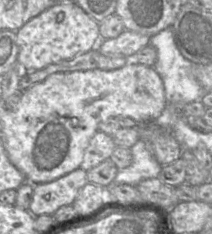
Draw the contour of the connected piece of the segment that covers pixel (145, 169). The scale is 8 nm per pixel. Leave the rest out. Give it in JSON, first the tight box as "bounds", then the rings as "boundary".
{"bounds":[113,138,162,186],"boundary":[[[140,138],[130,149],[132,152],[132,163],[127,168],[118,171],[113,183],[136,186],[144,179],[159,176],[162,165],[155,159],[143,139]]]}

